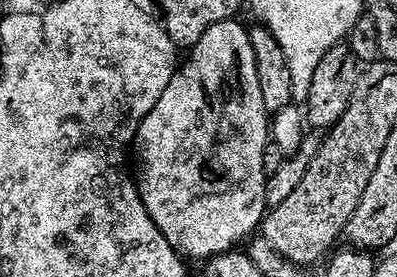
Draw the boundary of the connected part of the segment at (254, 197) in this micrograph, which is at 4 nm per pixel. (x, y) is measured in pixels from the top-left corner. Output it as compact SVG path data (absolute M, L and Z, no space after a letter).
M228 20L209 24L205 32L201 32L201 40L197 40L190 47L187 59L182 59L181 65L176 69L174 76L165 84L165 92L157 99L157 104L149 108L149 112L141 120L139 131L135 133L133 143L133 177L135 185L139 188L139 195L145 204L145 212L157 224L157 228L176 251L187 257L206 260L213 255L221 254L229 249L234 249L239 243L246 241L251 235L260 229L268 209L265 200L265 188L267 187L268 167L263 167L263 149L269 146L269 111L265 104L261 104L261 87L257 84L257 64L253 60L253 48L249 44L247 35L248 27L242 26L239 20Z

